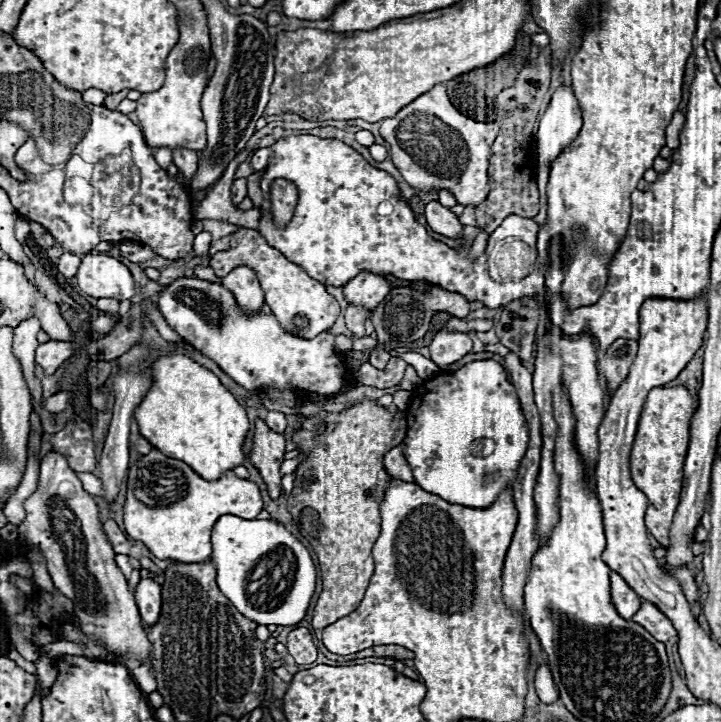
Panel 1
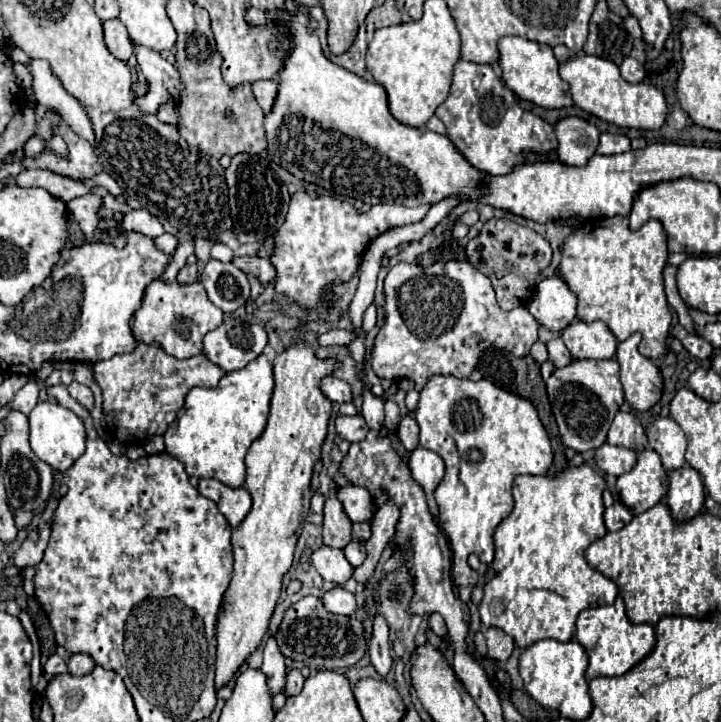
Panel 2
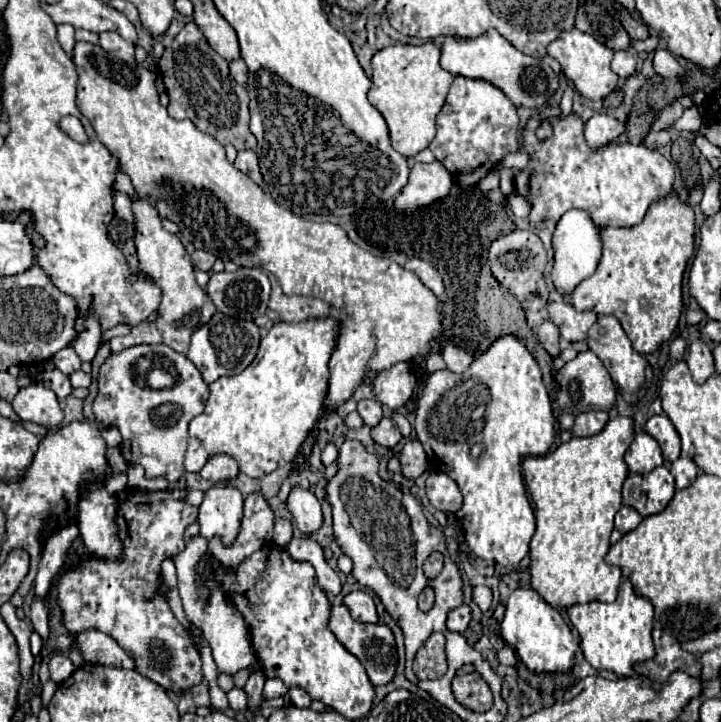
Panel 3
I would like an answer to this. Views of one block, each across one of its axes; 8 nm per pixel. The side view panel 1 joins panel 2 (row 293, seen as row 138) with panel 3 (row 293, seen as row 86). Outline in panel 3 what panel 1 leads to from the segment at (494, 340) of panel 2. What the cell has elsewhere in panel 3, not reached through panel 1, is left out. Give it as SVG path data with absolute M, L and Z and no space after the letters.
M410 258L410 260L404 264L404 268L410 270L410 272L414 272L414 274L422 280L422 284L424 284L428 290L434 292L434 296L438 298L438 310L442 312L442 306L444 306L446 294L444 294L442 278L440 278L440 274L436 272L436 268L434 268L432 264L420 260L420 258Z

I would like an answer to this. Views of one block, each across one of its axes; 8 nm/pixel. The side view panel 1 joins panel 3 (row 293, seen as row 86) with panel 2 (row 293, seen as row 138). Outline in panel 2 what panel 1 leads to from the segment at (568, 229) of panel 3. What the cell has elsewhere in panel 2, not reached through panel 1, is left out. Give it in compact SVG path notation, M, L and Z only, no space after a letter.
M558 276L542 280L526 306L550 332L562 332L576 318L576 294Z

